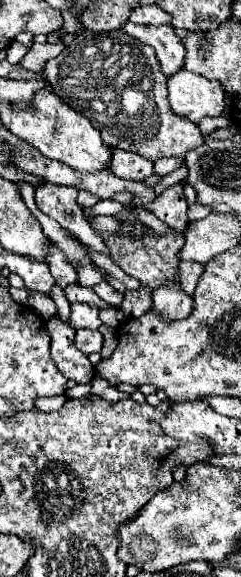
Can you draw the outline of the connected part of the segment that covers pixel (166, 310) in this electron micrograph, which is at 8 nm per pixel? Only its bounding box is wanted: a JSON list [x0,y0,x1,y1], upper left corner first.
[153,281,193,319]

